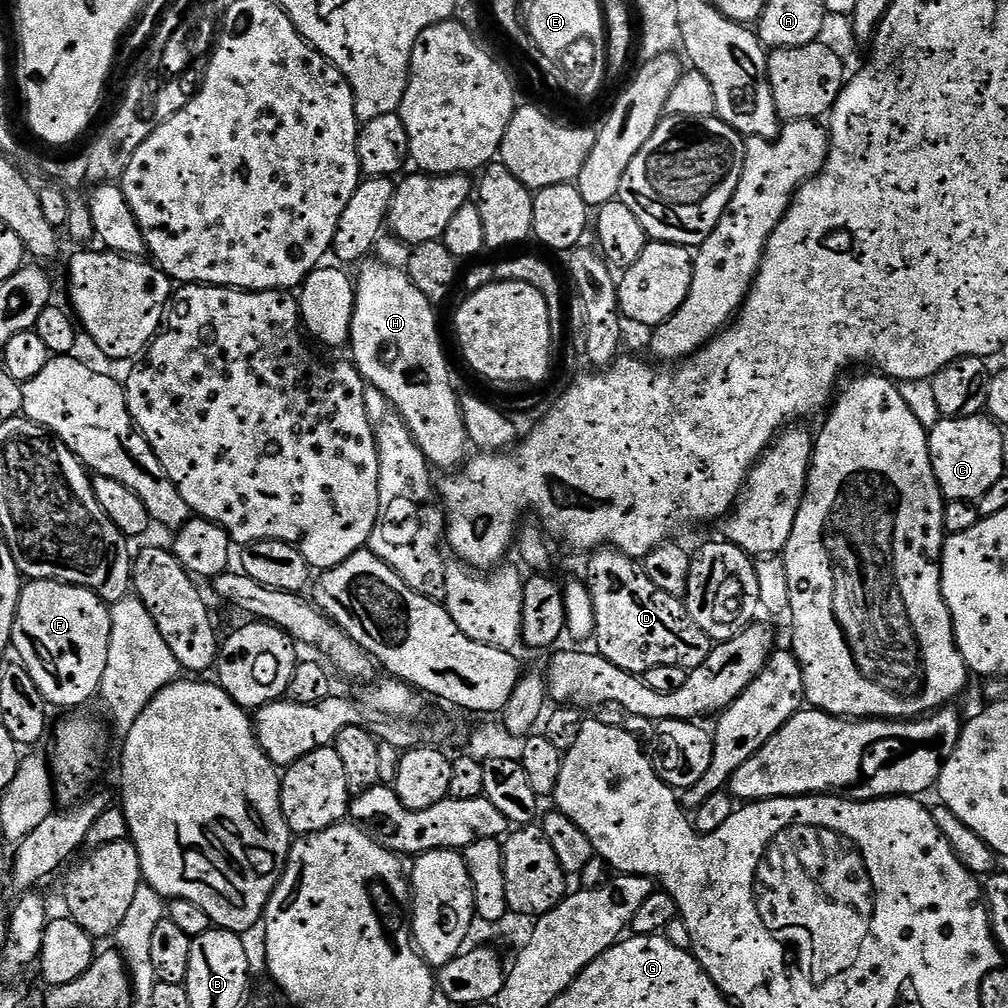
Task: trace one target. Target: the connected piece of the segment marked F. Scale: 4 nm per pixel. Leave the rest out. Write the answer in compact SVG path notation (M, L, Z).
M28 580L21 587L11 647L17 652L19 663L30 670L30 676L42 690L49 705L76 710L100 691L102 674L106 674L106 658L110 650L112 614L109 605L90 590L57 580Z

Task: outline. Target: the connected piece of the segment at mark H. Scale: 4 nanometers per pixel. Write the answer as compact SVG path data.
M364 262L359 265L358 271L360 277L357 275L354 280L356 305L350 337L352 363L365 381L377 388L395 409L418 442L429 465L436 467L437 464L440 468L448 468L444 470L463 465L469 455L470 445L460 413L460 396L452 389L452 372L448 369L448 360L444 357L443 346L440 345L440 328L436 325L437 309L422 294L422 290L412 284L405 269L391 268L383 262Z

